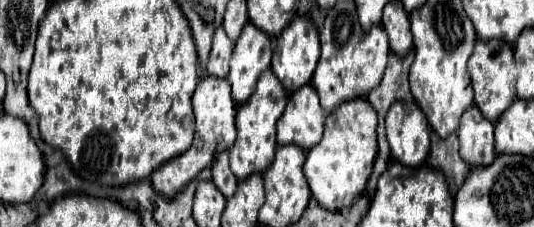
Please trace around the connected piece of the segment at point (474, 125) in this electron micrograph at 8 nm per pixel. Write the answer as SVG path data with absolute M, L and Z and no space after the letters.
M473 105L461 117L461 125L457 131L461 143L461 159L471 167L487 167L493 163L495 141L493 141L493 123L487 121L479 109Z

